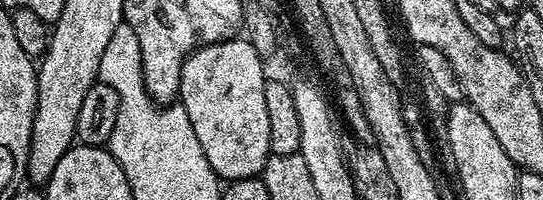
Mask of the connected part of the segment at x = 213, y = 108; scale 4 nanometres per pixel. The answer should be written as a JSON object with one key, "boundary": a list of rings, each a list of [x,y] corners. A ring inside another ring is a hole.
{"boundary":[[[234,37],[197,48],[185,58],[181,70],[180,106],[184,107],[187,117],[191,117],[195,137],[199,137],[199,145],[203,145],[203,157],[211,161],[211,169],[215,169],[215,173],[225,181],[260,176],[271,154],[271,132],[267,122],[267,104],[263,98],[267,72],[261,63],[264,63],[263,56],[254,49],[248,38]]]}

